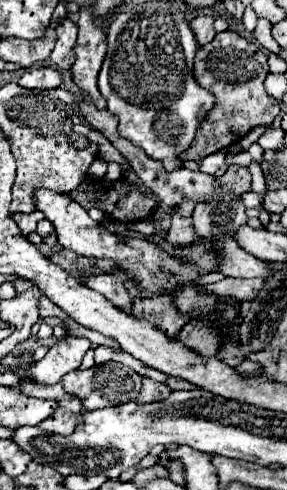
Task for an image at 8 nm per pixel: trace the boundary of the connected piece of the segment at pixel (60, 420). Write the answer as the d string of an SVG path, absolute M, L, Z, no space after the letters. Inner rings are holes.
M22 372L22 380L20 380L20 392L24 392L28 396L28 392L34 398L52 398L58 402L56 410L48 416L48 420L42 420L40 428L46 432L54 432L54 434L64 434L70 436L76 428L76 424L80 424L80 420L84 420L84 408L82 402L76 400L74 396L70 396L62 384L52 384L52 386L42 386L38 382L32 382L28 378L28 372Z

